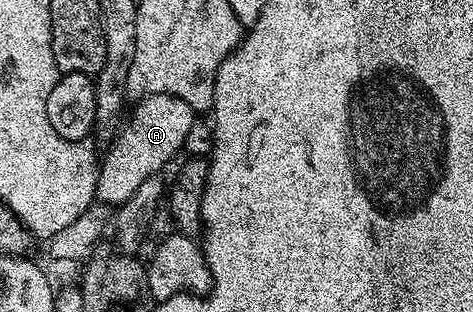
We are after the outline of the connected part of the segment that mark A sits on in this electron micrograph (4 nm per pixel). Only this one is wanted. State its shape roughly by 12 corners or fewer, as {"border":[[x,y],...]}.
{"border":[[173,94],[134,105],[102,153],[98,203],[125,203],[180,151],[197,113]]}

